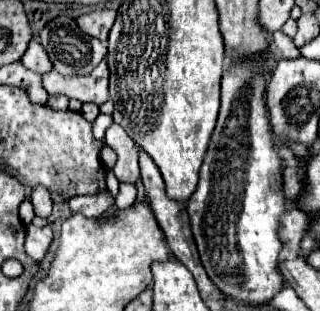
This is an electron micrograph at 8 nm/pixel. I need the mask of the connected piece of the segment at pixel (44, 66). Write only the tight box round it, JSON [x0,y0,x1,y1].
[21,38,53,74]

